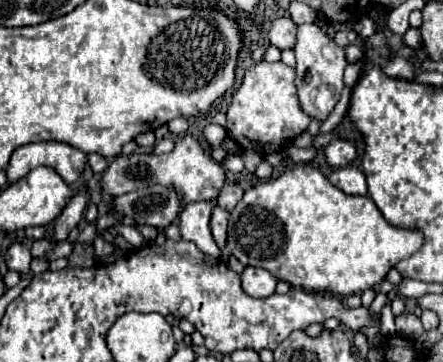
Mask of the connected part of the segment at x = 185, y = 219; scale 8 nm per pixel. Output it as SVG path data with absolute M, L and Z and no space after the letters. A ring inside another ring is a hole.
M211 201L187 203L179 215L179 229L181 229L181 237L185 241L195 243L205 255L219 259L219 257L223 257L223 251L215 243L211 229L209 229L211 209L213 209Z

